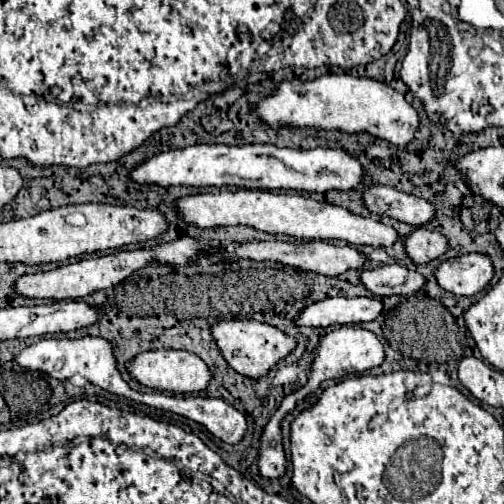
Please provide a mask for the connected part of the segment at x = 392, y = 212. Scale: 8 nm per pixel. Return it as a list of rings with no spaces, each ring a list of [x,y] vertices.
[[[369,185],[363,191],[363,205],[375,215],[391,217],[415,227],[427,223],[435,213],[429,201],[385,185]]]

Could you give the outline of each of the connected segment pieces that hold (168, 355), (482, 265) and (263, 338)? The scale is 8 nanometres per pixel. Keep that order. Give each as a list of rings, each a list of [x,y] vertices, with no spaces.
[[[145,351],[135,355],[127,363],[129,375],[139,381],[145,387],[157,389],[157,391],[169,391],[175,395],[187,395],[187,393],[199,393],[207,387],[211,373],[209,367],[189,351]]]
[[[467,253],[455,259],[441,261],[433,271],[441,289],[461,297],[479,293],[493,277],[493,265],[487,255]]]
[[[231,319],[231,321],[221,321],[211,325],[211,335],[221,355],[229,363],[229,367],[251,379],[263,377],[273,365],[277,365],[277,361],[281,361],[297,345],[293,337],[277,331],[271,325],[257,323],[257,321],[241,321],[241,319]]]

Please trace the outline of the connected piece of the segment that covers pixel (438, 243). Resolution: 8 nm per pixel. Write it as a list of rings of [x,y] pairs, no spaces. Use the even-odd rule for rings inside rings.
[[[413,229],[403,237],[403,247],[413,263],[429,263],[447,251],[447,239],[429,229]]]

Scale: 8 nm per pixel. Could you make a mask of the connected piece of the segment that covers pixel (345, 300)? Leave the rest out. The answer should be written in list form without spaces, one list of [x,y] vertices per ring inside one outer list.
[[[329,297],[307,305],[295,317],[297,327],[333,327],[373,321],[383,305],[369,297]]]

